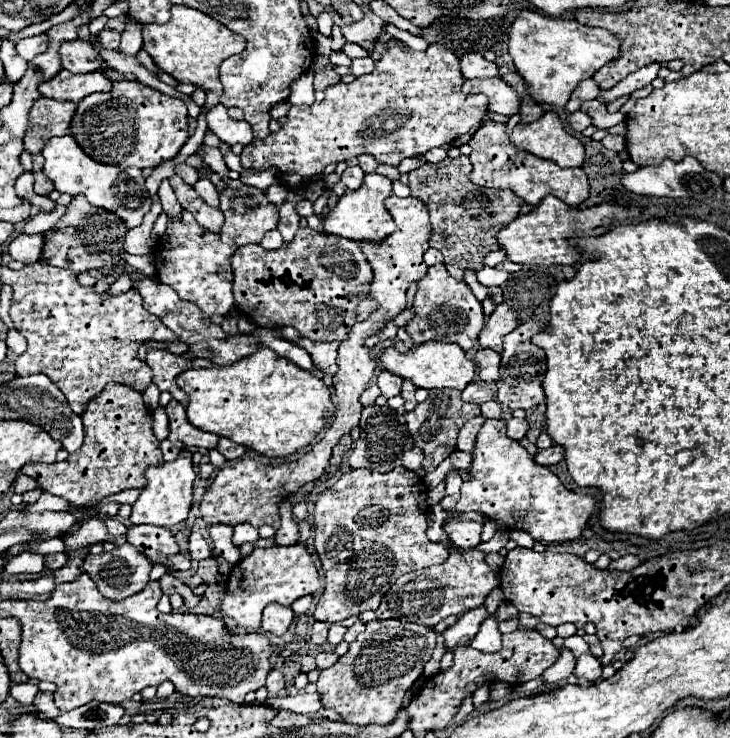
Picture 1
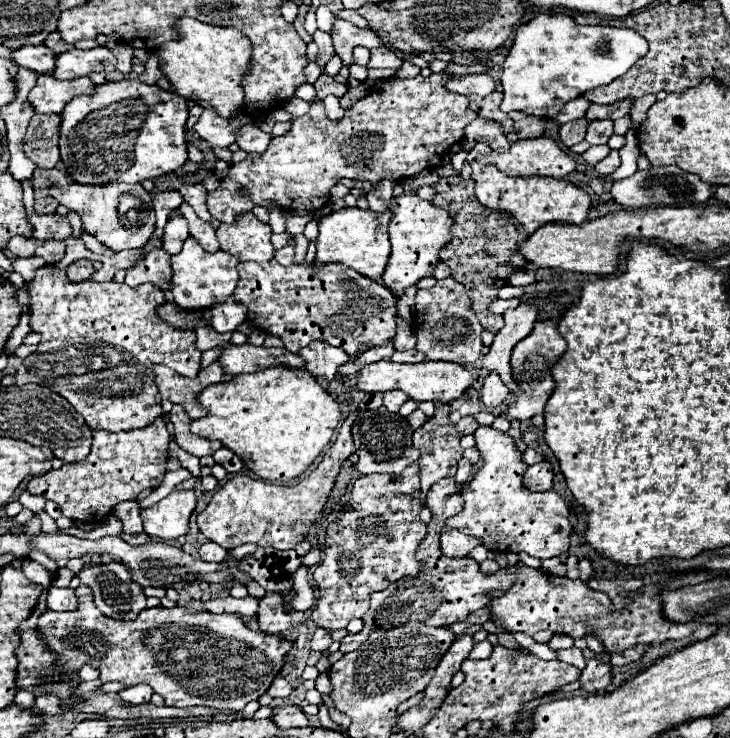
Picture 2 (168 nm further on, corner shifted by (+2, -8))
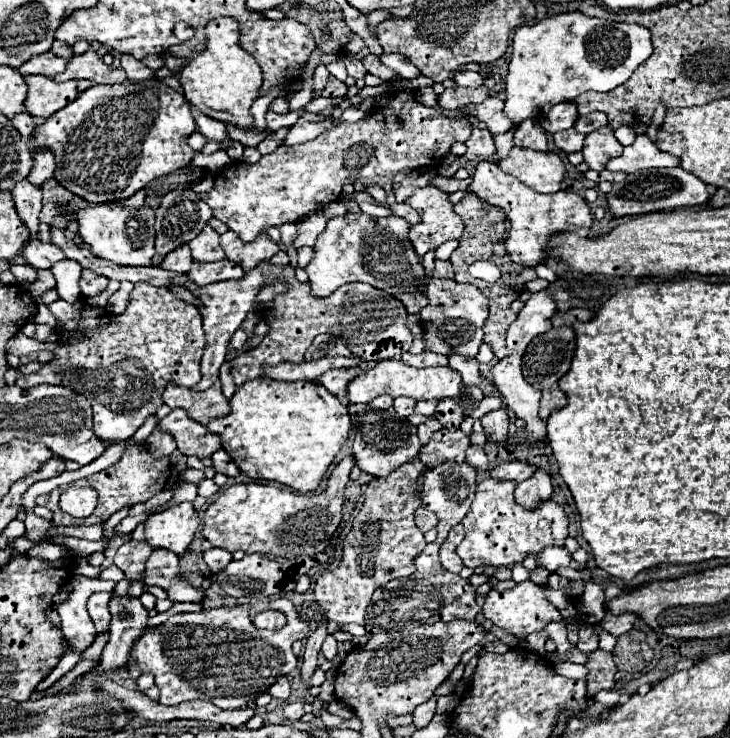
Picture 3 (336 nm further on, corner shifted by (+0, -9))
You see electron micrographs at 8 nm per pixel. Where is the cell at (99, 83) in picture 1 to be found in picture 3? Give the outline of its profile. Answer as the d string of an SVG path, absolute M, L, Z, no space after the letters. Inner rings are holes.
M32 75L26 77L28 85L28 97L24 101L26 111L34 115L36 119L48 119L68 103L72 103L78 97L78 81L66 81L58 83L44 75Z

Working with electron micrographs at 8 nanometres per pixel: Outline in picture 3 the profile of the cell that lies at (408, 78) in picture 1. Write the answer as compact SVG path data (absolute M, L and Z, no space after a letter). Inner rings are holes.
M410 89L398 91L382 107L376 105L366 119L360 119L356 123L338 123L334 129L328 129L316 139L302 145L294 145L294 147L280 145L274 153L262 155L262 159L252 165L232 163L228 169L216 175L214 189L210 193L202 193L200 199L206 201L214 217L224 221L242 241L252 241L258 233L266 231L270 225L294 223L300 217L320 211L320 207L332 201L338 201L340 189L348 183L350 185L362 183L364 187L380 185L388 195L392 195L394 177L398 173L408 173L408 171L418 171L418 169L428 171L428 169L440 167L442 157L450 151L452 143L456 141L464 143L470 137L470 131L472 131L470 117L464 113L462 107L456 109L456 113L458 117L446 117L442 113L442 107L422 105L414 91Z

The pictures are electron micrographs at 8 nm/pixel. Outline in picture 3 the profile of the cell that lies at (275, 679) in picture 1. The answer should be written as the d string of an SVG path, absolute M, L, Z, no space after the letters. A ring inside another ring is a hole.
M278 677L278 681L268 689L268 693L276 699L288 699L290 697L290 683L286 677Z

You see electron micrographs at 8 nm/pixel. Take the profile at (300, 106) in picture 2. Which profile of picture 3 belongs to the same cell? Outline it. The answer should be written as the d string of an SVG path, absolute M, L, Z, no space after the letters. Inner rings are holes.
M298 119L298 123L294 127L290 127L288 135L282 139L284 145L296 145L296 143L304 143L304 141L310 141L316 138L318 133L322 133L324 129L330 129L334 127L332 121L326 121L326 123L312 123L306 121L306 119Z

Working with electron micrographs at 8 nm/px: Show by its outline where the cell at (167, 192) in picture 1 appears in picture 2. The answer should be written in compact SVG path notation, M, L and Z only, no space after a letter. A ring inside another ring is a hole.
M170 216L168 224L164 228L164 250L174 256L176 252L180 252L184 240L188 238L188 226L184 224L184 218L180 216Z

